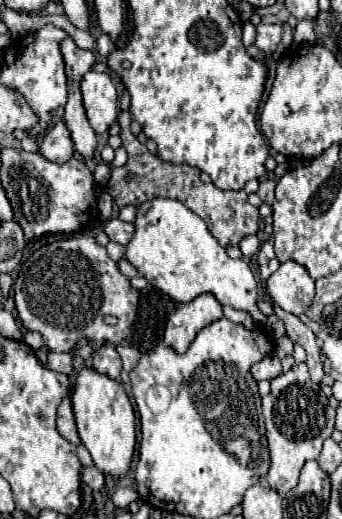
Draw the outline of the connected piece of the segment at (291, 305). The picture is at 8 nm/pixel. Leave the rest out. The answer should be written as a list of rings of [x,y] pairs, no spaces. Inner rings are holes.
[[[284,262],[280,268],[268,278],[268,292],[274,298],[274,302],[284,308],[286,312],[292,312],[296,316],[304,314],[314,298],[314,280],[308,276],[308,270],[296,262]]]

